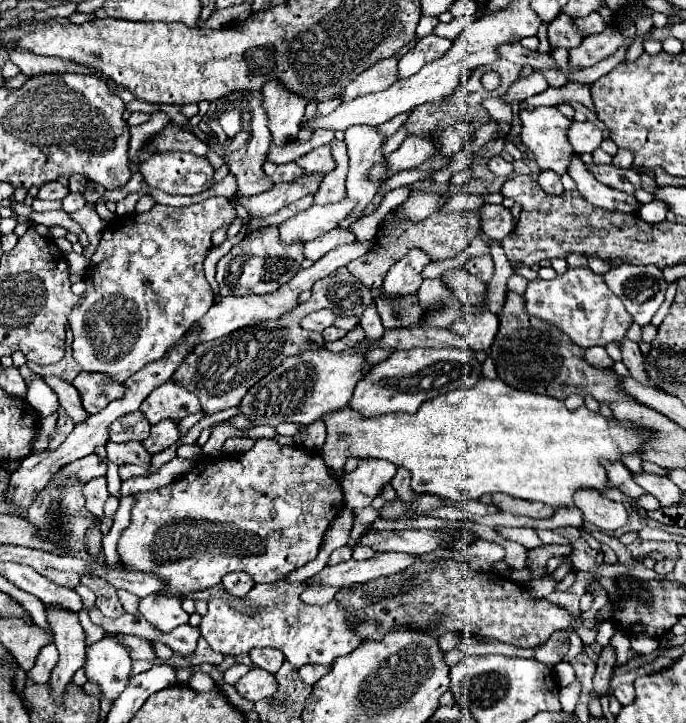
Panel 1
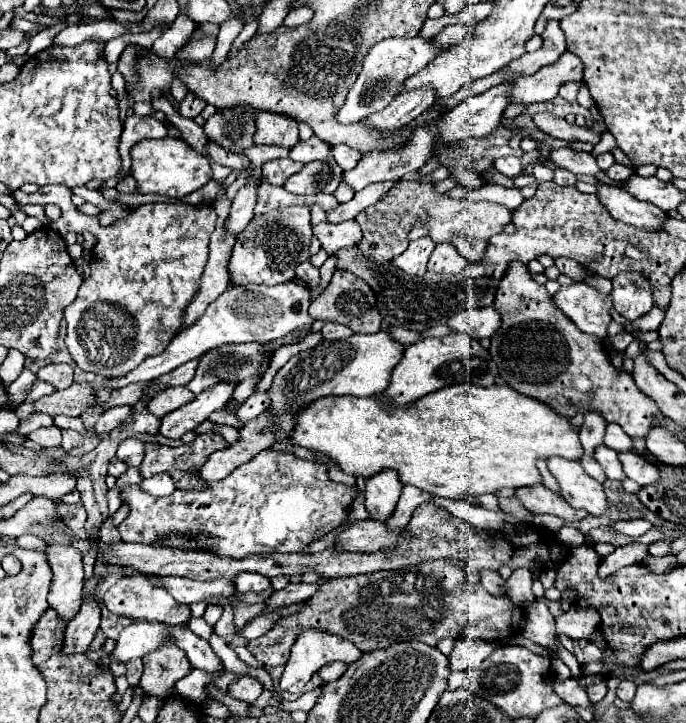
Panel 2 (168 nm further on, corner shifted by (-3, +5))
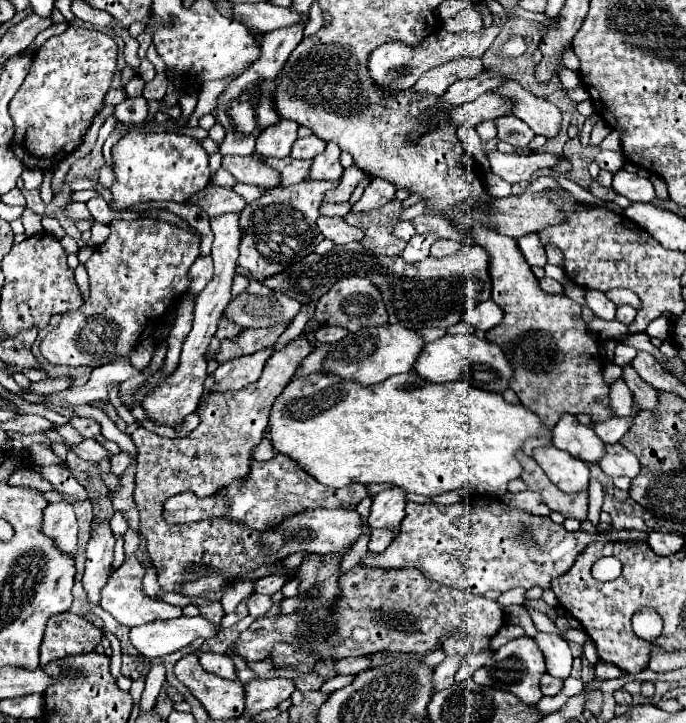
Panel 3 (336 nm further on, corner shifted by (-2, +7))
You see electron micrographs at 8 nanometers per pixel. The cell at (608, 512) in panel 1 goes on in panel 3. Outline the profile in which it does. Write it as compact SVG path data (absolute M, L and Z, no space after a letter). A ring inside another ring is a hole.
M544 445L534 449L534 461L544 469L548 479L564 493L578 493L588 487L588 467L570 453Z

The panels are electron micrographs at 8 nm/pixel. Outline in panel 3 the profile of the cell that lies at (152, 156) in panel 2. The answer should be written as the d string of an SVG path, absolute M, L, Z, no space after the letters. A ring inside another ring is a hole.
M130 131L122 135L122 139L112 147L112 159L112 211L126 211L132 209L132 205L150 201L186 203L192 195L200 193L210 183L208 153L202 149L198 139L182 133Z

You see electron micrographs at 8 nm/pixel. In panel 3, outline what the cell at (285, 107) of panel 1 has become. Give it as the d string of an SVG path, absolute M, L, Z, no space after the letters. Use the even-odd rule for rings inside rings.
M282 119L278 125L264 129L262 137L258 137L256 155L262 159L268 157L288 157L290 149L296 141L298 125L290 119Z

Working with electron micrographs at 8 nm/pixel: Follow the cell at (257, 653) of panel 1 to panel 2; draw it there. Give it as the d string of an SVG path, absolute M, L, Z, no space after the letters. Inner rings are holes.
M433 559L433 561L423 561L417 565L399 567L395 571L375 571L375 573L367 573L367 575L337 577L337 579L325 581L319 587L319 591L315 593L315 597L311 601L307 601L307 607L303 611L279 619L271 631L249 641L247 649L265 667L285 665L289 659L293 641L297 639L299 631L303 631L307 627L319 627L319 629L331 631L343 639L349 639L361 651L383 649L383 647L389 647L391 643L399 643L399 641L423 641L427 645L437 645L443 637L451 637L451 639L471 637L471 639L483 639L483 641L497 641L497 639L507 639L513 635L513 611L519 613L519 607L515 607L507 595L495 597L481 583L475 585L473 589L465 589L465 563L463 561Z

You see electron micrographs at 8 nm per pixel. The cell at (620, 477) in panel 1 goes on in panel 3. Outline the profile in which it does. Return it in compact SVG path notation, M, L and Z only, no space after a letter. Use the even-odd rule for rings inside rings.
M564 413L554 425L552 445L562 451L568 451L570 455L586 463L596 463L598 457L602 457L604 453L604 443L594 433L594 429L578 423L578 419L570 413Z

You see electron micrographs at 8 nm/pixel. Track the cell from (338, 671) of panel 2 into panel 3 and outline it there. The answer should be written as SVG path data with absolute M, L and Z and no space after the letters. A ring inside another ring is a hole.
M346 657L336 663L336 671L342 675L348 673L362 673L364 669L370 669L370 657Z

